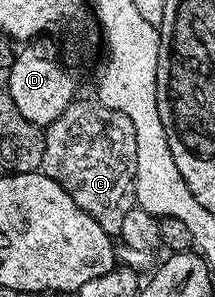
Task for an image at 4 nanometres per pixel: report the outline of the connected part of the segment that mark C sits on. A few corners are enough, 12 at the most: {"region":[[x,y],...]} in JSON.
{"region":[[97,98],[45,128],[40,170],[117,237],[136,129]]}

